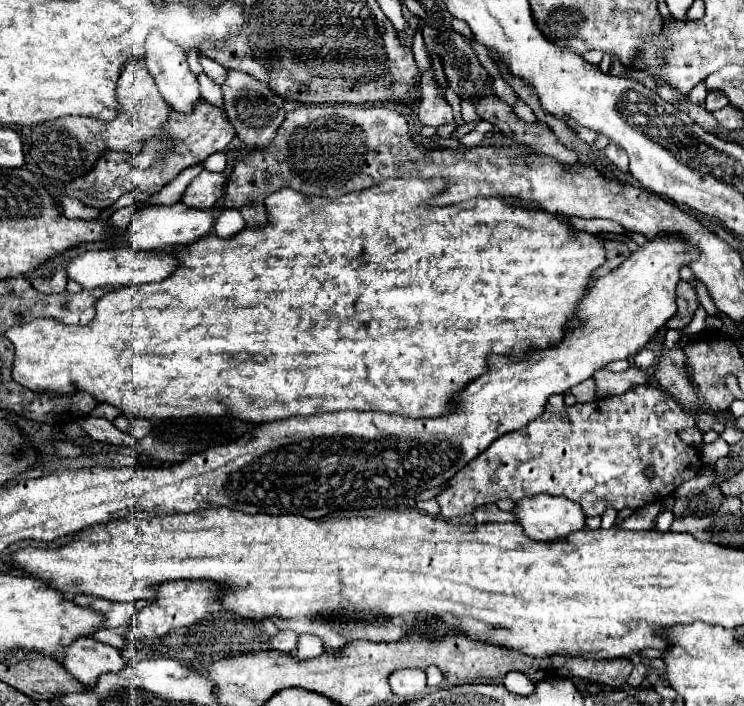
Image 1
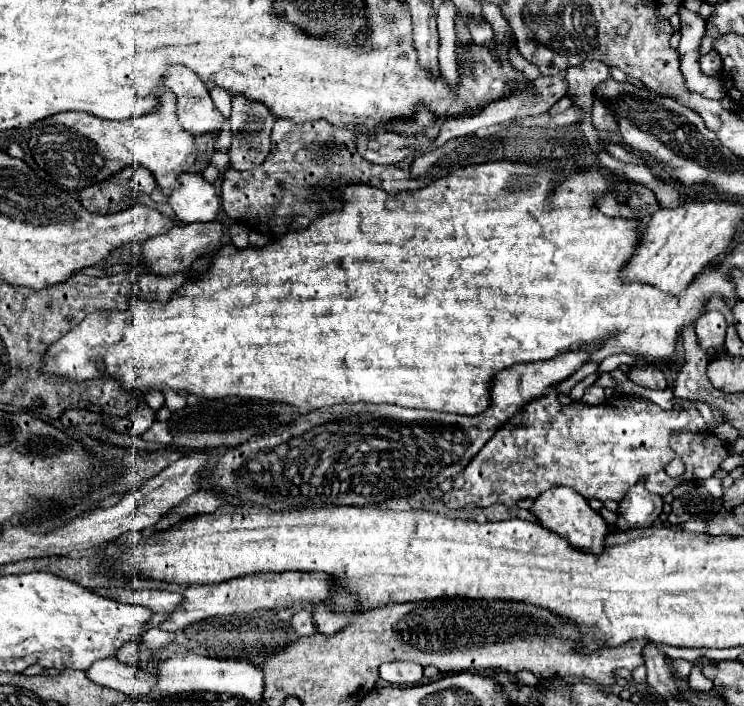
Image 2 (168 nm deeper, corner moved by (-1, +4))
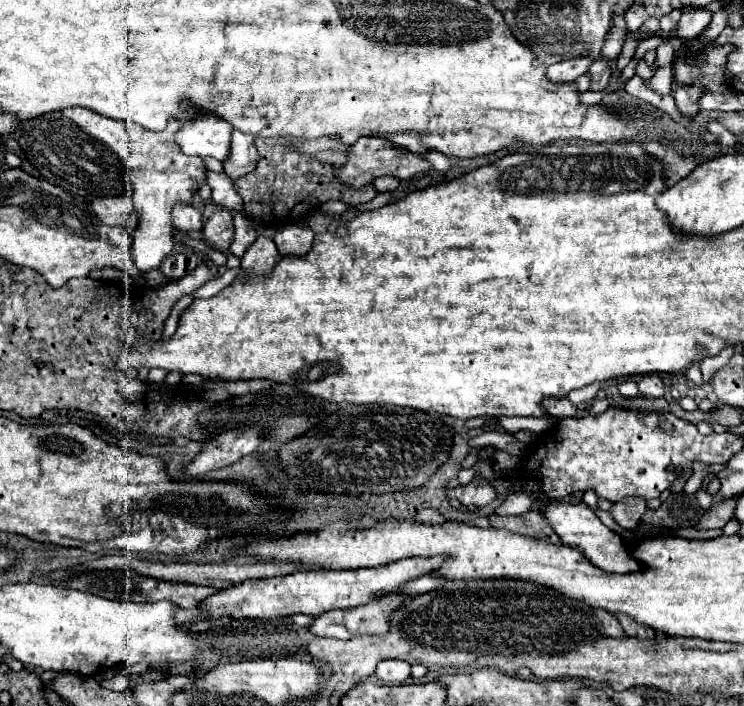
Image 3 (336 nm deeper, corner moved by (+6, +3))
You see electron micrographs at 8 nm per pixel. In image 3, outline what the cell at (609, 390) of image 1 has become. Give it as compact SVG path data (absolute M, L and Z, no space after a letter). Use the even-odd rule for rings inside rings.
M644 375L638 381L638 387L644 397L652 397L652 399L664 397L664 381L658 375Z

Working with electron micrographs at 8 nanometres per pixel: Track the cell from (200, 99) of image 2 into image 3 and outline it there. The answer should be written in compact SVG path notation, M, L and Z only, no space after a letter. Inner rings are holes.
M198 113L196 117L182 123L176 143L186 155L214 157L224 163L230 151L230 135L230 123L218 119L212 113Z

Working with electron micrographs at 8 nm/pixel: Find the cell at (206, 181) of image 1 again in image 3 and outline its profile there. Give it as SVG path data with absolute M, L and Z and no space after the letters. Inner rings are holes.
M176 203L172 211L172 223L174 223L174 229L188 235L190 231L202 229L202 213L192 203Z

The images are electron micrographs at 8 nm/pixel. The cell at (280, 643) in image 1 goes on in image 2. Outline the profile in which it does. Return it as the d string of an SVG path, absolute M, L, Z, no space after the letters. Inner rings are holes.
M301 608L293 614L291 618L291 628L295 630L297 636L311 636L317 628L313 624L313 618L311 618L311 612L309 608Z

